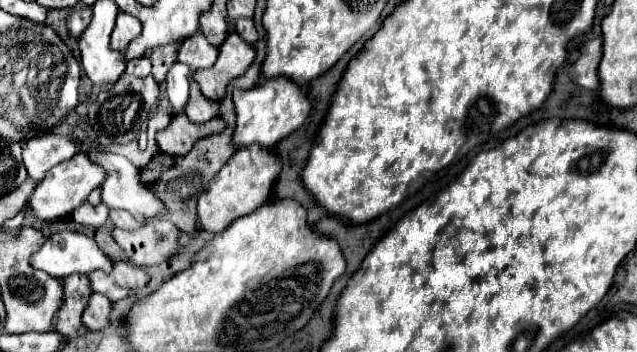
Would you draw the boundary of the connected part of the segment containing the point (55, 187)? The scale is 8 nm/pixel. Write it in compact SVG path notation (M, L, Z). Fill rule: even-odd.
M79 151L73 159L61 165L55 165L45 175L45 179L35 187L27 205L33 209L33 215L43 221L57 221L57 219L69 217L79 205L87 201L93 189L99 189L105 183L105 177L109 177L109 173L97 161L91 159L89 151Z

